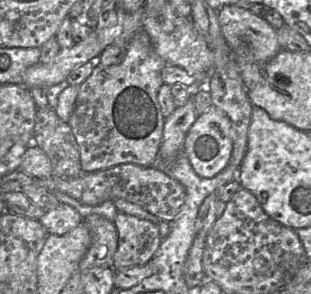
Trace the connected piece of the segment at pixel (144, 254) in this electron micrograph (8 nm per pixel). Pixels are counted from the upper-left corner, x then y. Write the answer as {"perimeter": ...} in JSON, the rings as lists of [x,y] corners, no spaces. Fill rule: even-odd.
{"perimeter":[[[118,212],[114,224],[118,248],[113,257],[113,270],[144,266],[158,250],[162,239],[159,225]]]}

